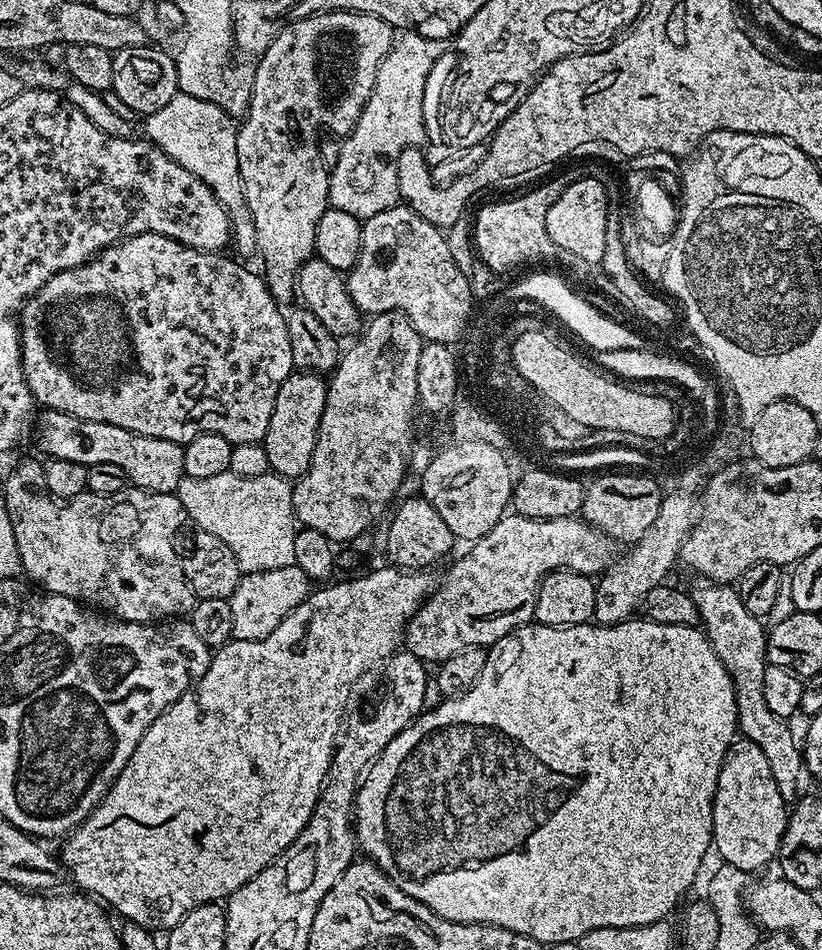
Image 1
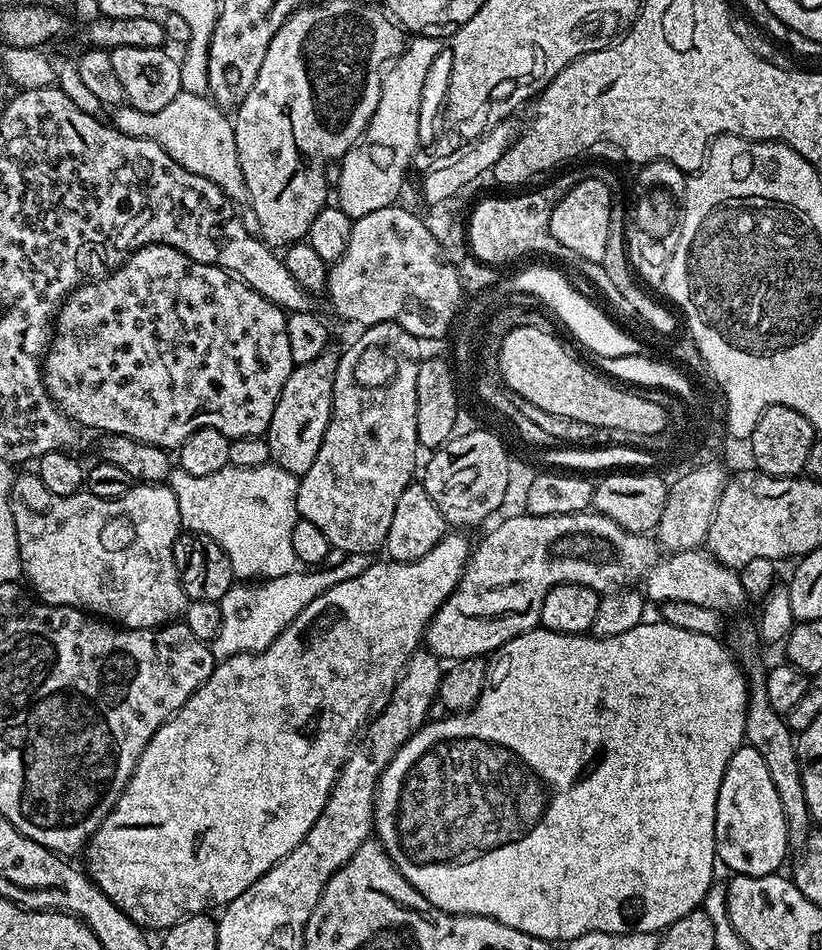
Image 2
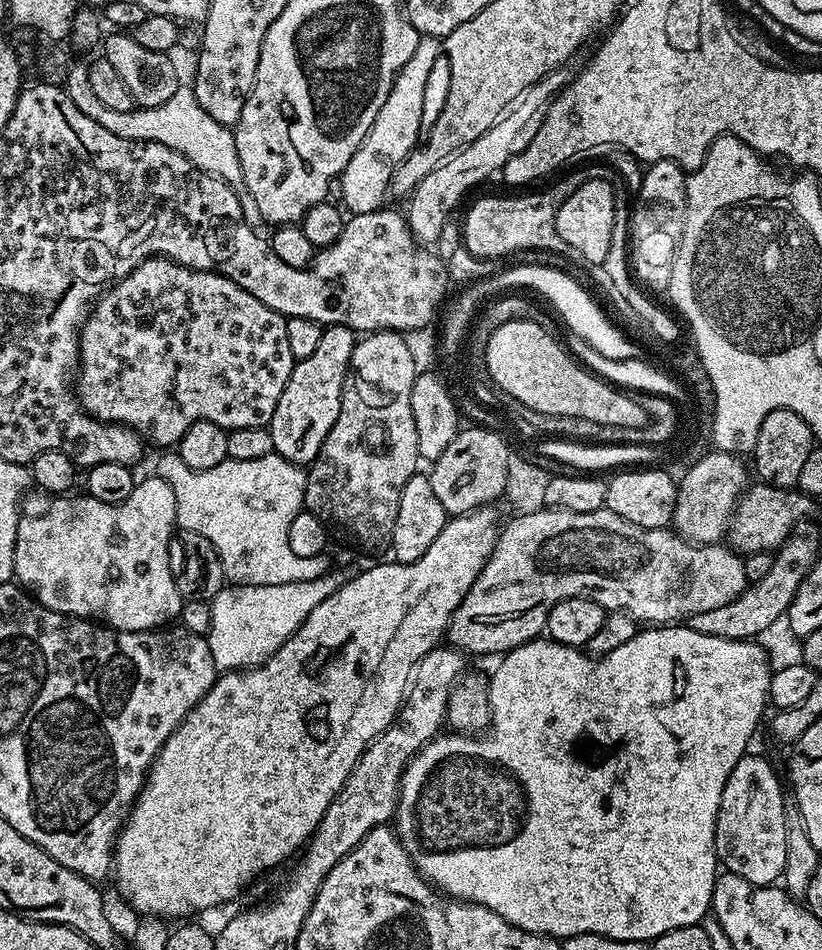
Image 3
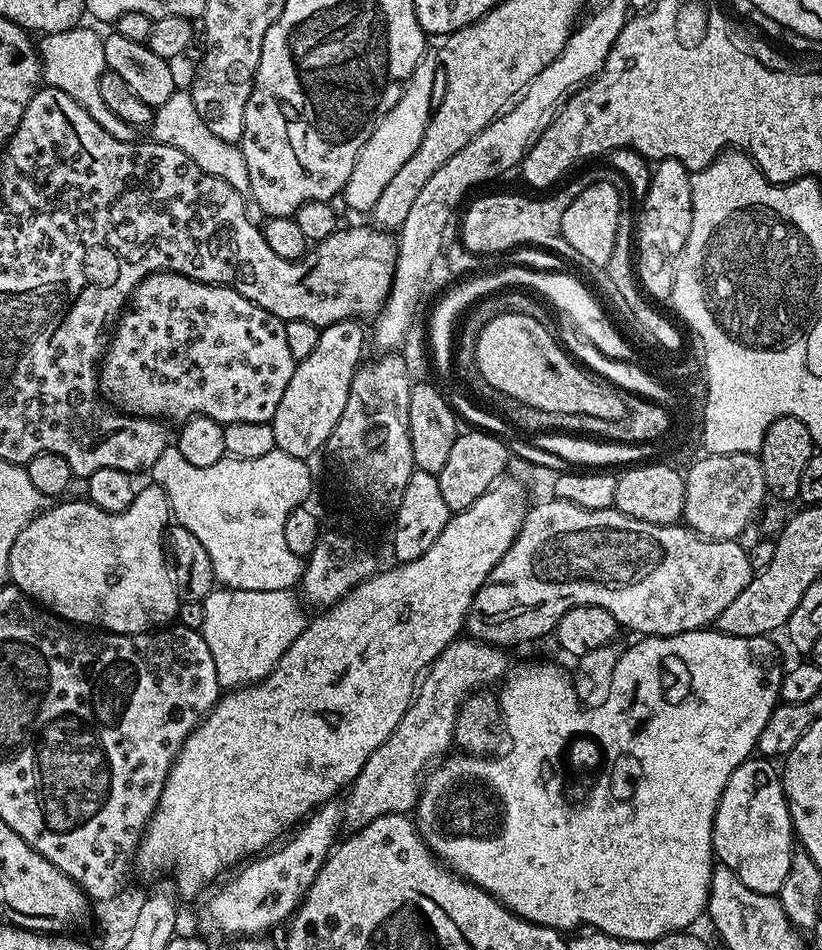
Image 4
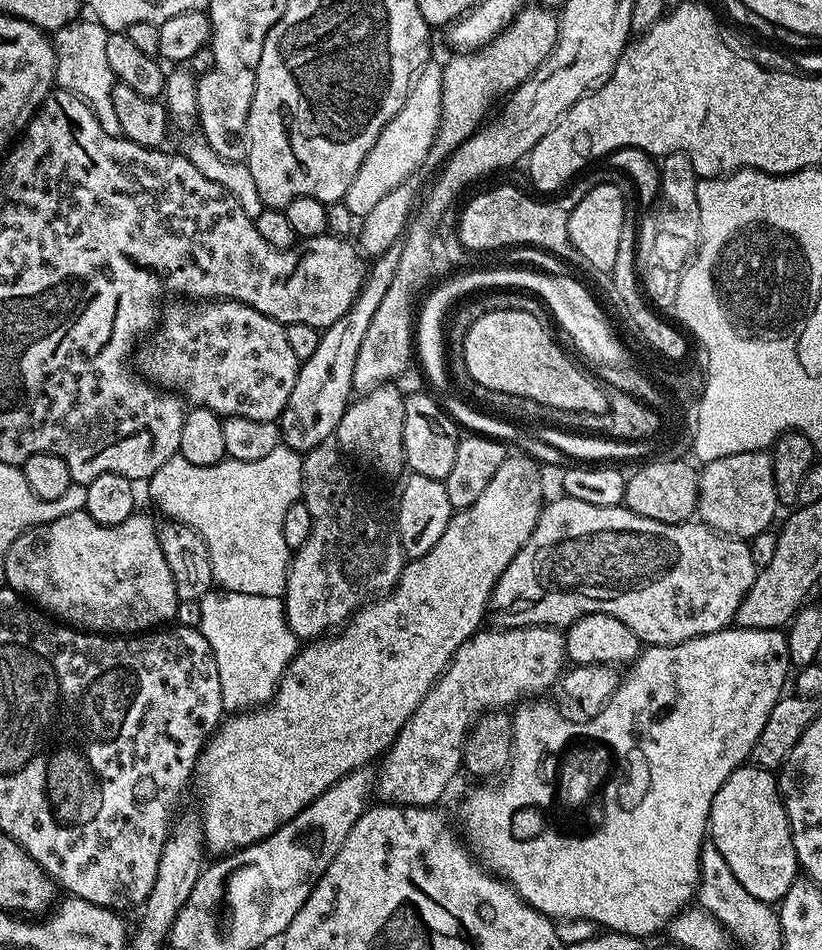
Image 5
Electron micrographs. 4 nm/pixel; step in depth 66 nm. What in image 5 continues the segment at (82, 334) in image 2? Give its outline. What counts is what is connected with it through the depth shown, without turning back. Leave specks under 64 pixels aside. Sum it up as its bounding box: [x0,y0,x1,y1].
[139,298,302,422]

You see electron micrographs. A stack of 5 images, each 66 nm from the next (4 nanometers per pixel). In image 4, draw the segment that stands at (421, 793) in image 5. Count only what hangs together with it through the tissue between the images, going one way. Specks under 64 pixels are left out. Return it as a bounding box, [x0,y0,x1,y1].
[342,638,510,829]

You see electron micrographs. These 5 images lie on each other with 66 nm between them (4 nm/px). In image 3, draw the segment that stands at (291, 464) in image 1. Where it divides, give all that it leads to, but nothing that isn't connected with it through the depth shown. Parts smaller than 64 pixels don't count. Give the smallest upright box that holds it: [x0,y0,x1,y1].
[267,324,357,466]

